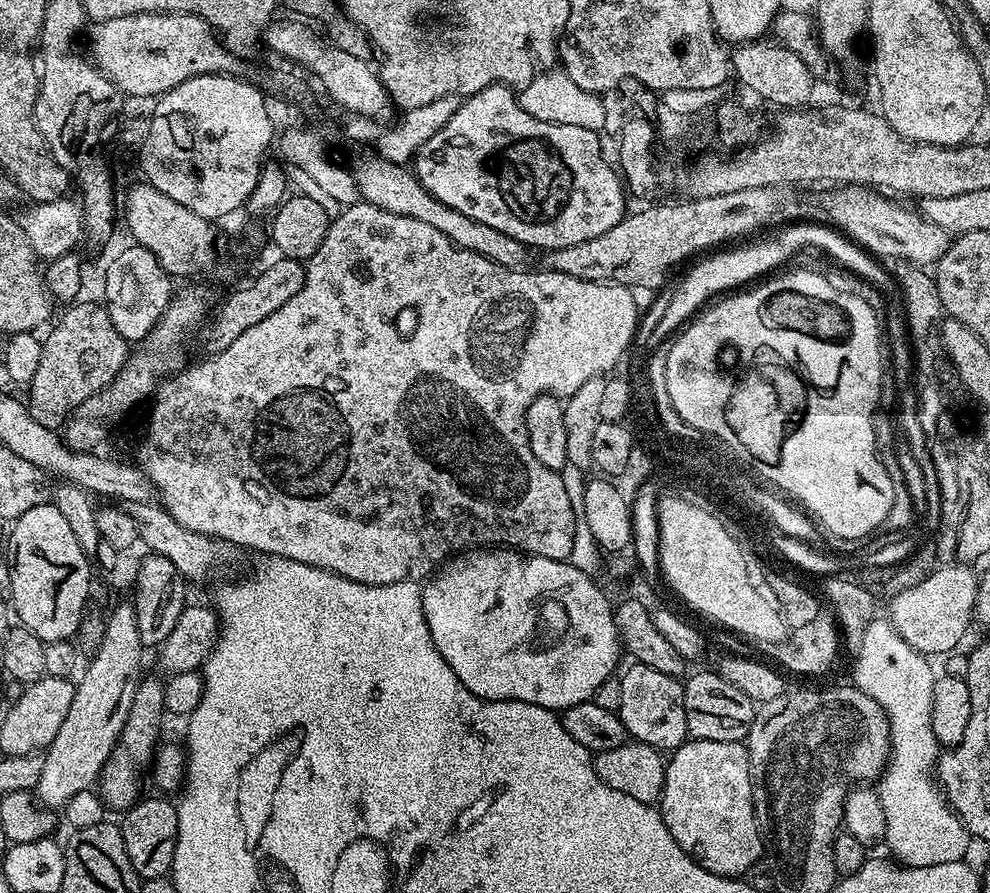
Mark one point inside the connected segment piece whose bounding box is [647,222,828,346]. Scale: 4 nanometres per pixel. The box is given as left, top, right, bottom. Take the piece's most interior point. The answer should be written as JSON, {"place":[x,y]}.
{"place":[724,270]}

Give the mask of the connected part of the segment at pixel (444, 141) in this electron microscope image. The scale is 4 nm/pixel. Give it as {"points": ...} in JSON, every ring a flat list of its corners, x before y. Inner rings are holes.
{"points":[[492,84,486,90,467,97,457,107,456,113,420,147,420,151,414,156,414,171,420,185,431,194,438,202,442,202,450,210,458,210,466,214,466,218,474,218,474,222,482,222,486,226,494,226,494,230,502,230,510,234,510,238,518,238,518,242,527,244,529,249,551,250,562,246,574,246,578,242,586,242,590,238,598,238,598,234,606,234,618,222,624,219,626,207,624,208,624,196,626,188,622,183,622,176,615,167,608,165,604,152,600,149,601,137,594,130,582,130,582,126,562,126,554,122,542,122,542,118,534,118,534,114,526,114,526,110,520,105,517,93,509,88,507,84]]}

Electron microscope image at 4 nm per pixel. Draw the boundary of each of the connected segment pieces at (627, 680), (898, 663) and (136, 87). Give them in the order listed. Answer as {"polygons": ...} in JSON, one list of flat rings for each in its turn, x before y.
{"polygons":[[[632,662,629,665,619,677,622,700,618,715,624,729,635,743,671,754,689,739,683,683,675,676,662,674,662,670,650,670,645,664]],[[873,618,870,626,862,634,858,642,860,648,856,652,856,661,852,664,851,683,865,692,882,710,888,719,890,730,890,742,892,751,888,754,888,765,884,768,884,774,878,781,878,791,882,810,886,814,886,834,884,840,888,848,893,852,899,863,909,868,921,868,922,866,942,866,942,862,958,862,967,857,970,837,968,829,964,827,956,813,948,806,943,791,938,790,934,783,934,769,938,759,938,745,934,738,934,730,930,726,930,710,934,698,934,682,936,676,930,665,929,657,924,653,914,650,910,642,906,642,891,619]],[[143,12,102,20,93,23,91,28,87,33,87,51,92,63,130,98,156,98,195,76,241,71,241,57,228,51,214,29,197,16,181,12]]]}

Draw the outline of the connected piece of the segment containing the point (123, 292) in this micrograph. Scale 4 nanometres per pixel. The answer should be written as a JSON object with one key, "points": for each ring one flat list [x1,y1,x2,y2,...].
{"points":[[139,246,124,248,108,264,104,272,104,296,114,322,114,330,129,342,139,342,150,333,152,327,162,318,174,295,173,277,164,272,158,258,148,249]]}

